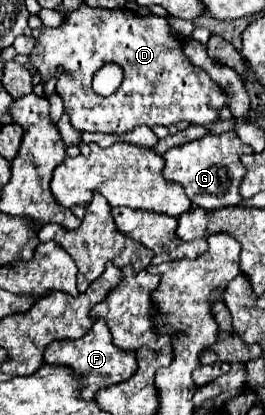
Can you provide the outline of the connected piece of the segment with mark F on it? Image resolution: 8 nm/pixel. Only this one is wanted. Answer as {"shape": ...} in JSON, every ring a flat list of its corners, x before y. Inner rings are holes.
{"shape":[[98,319,92,325,92,329,80,339,74,339,74,341,56,339,56,341,52,341,44,351,44,361,50,365,54,365,54,363,56,365,68,365,76,373,80,373,84,377,84,387,82,387,84,399,92,399,94,393,98,393,100,389,128,381,136,373,136,367,138,367,134,351,122,351,112,343,112,335,110,335,104,319]]}

